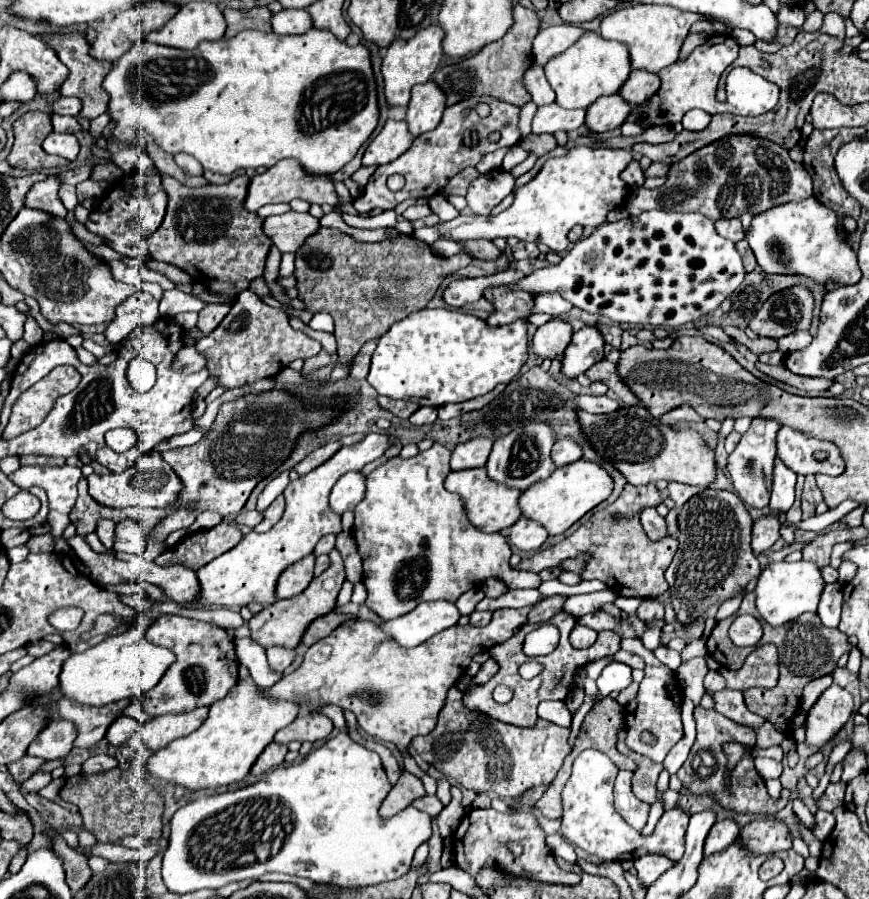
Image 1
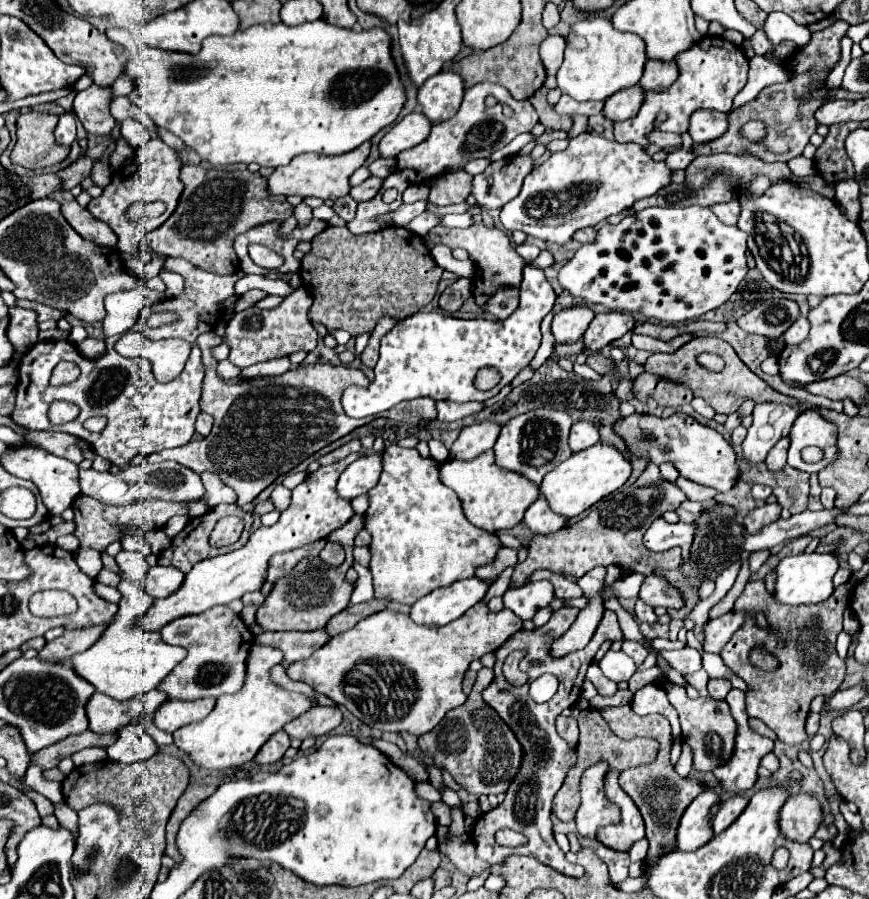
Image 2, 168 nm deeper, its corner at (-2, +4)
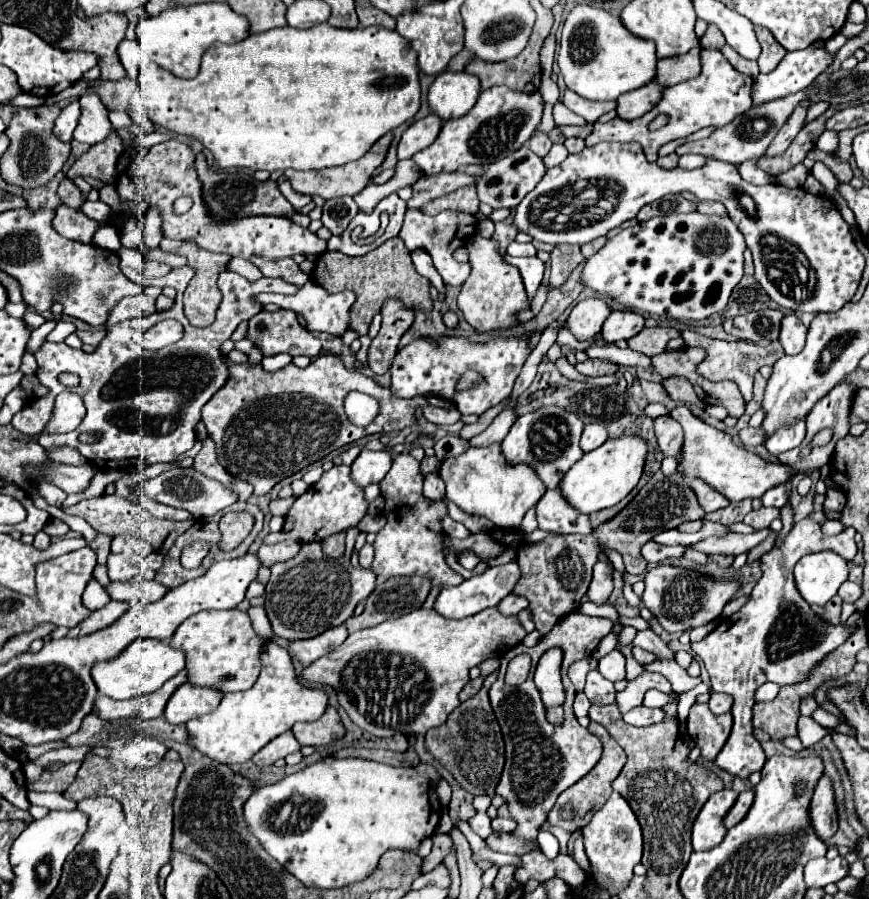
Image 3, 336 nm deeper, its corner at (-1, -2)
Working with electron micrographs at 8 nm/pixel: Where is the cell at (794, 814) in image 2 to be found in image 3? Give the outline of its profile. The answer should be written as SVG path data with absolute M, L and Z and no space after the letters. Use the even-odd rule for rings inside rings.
M821 776L821 780L815 786L815 792L811 796L809 806L809 818L815 834L827 842L837 832L837 814L835 814L835 798L831 780L827 776Z

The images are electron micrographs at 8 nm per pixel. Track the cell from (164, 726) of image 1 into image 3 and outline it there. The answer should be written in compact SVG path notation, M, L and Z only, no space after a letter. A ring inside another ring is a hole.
M183 684L169 698L163 716L169 724L185 724L193 718L213 712L219 706L221 698L223 698L221 692L217 694L213 688L199 688L199 686Z

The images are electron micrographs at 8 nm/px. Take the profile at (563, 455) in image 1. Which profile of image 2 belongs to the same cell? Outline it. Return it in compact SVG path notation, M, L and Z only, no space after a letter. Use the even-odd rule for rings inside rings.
M574 422L568 444L570 444L572 452L580 452L588 446L594 446L598 440L600 440L600 434L598 434L596 424L592 424L592 422Z

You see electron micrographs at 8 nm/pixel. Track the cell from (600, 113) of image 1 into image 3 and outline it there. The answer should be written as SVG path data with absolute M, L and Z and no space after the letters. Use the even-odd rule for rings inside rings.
M649 82L647 86L641 86L639 90L619 96L617 116L623 120L635 120L635 118L647 114L661 100L661 92L663 92L663 88L659 84Z

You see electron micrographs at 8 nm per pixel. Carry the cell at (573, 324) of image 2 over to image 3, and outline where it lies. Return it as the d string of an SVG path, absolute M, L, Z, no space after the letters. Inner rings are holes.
M587 298L573 306L571 314L565 320L565 328L579 340L585 342L599 334L605 318L611 314L609 306L601 298Z

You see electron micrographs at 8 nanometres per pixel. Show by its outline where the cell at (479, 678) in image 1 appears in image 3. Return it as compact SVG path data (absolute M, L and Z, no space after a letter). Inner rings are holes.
M497 672L487 676L477 696L455 708L445 724L441 724L439 728L431 728L425 734L427 752L433 754L433 758L451 772L451 776L461 784L461 788L471 792L473 796L481 796L481 794L495 796L495 786L499 784L499 776L505 766L503 736L487 696L495 678Z

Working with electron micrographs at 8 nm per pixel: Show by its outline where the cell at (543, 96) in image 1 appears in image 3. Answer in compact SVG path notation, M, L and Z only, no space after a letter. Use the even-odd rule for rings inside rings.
M557 102L557 104L553 106L553 118L555 118L555 124L559 124L559 126L561 126L561 124L577 124L577 126L585 126L585 124L587 124L585 118L573 114L573 112L567 110L561 102Z

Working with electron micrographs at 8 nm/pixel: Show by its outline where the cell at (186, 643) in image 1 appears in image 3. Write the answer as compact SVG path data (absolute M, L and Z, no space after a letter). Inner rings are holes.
M237 608L203 610L187 618L169 640L171 648L185 654L187 682L193 686L219 690L221 694L243 692L255 684L259 676L259 654L263 644L265 642L253 632L247 612Z

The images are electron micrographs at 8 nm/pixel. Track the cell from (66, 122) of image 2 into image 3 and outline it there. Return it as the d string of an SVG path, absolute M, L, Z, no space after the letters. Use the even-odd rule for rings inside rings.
M71 102L69 106L65 106L55 122L53 134L61 140L61 142L71 142L73 140L73 130L77 126L77 118L79 118L81 110L79 110L79 102Z

